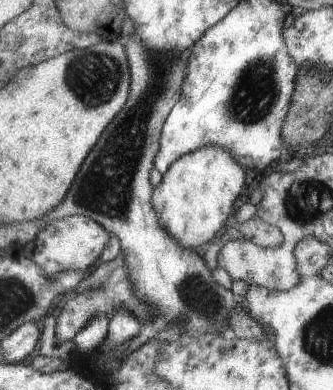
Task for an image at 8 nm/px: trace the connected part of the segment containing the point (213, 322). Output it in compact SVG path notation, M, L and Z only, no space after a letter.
M117 34L115 39L128 50L132 70L129 100L85 159L65 200L45 218L37 219L36 223L44 227L55 219L85 215L100 222L121 241L124 274L135 288L136 296L155 309L154 314L158 315L157 319L147 319L141 332L129 340L126 357L175 320L182 320L180 334L188 333L193 339L232 331L230 313L236 309L238 297L227 290L224 283L213 279L212 270L201 252L185 248L161 226L160 215L152 203L156 188L151 184L151 172L156 168L165 121L180 100L188 72L188 56L173 59L170 55L153 53L135 34L130 38Z

